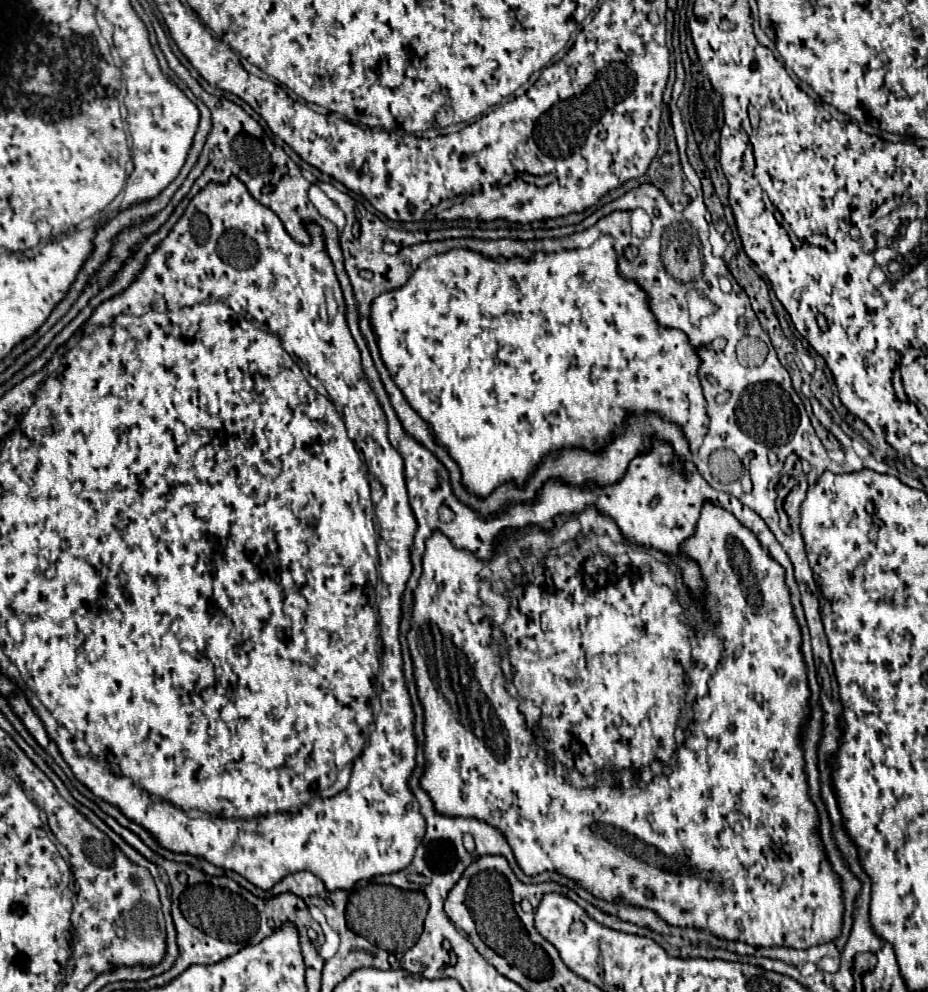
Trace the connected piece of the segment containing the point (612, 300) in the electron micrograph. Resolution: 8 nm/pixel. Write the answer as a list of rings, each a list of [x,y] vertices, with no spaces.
[[[600,235],[600,239],[586,249],[562,249],[558,253],[534,253],[532,257],[512,259],[488,259],[472,249],[452,249],[442,255],[428,257],[418,265],[414,275],[398,289],[378,295],[370,305],[370,325],[376,335],[376,343],[384,365],[388,367],[394,383],[404,393],[412,409],[428,423],[430,433],[438,445],[458,463],[462,471],[462,485],[476,497],[488,497],[502,483],[516,483],[524,487],[534,475],[546,455],[560,449],[590,449],[592,441],[598,447],[606,447],[610,439],[620,433],[622,421],[632,413],[656,413],[662,419],[678,425],[690,443],[690,451],[696,453],[708,431],[710,419],[706,413],[706,399],[698,379],[698,351],[690,343],[684,331],[658,325],[648,305],[648,293],[634,281],[626,279],[618,271],[618,259],[614,251],[614,239]]]

